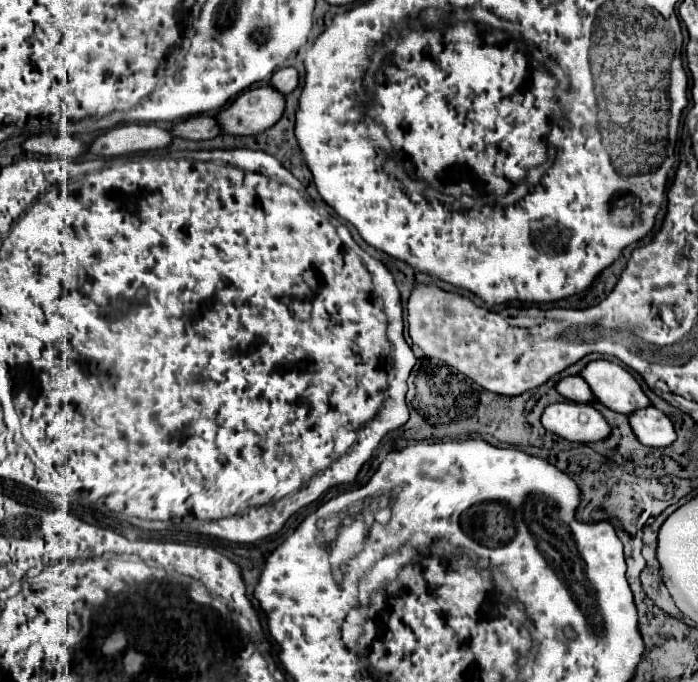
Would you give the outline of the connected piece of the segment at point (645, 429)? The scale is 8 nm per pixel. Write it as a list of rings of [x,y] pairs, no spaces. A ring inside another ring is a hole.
[[[650,406],[646,410],[638,410],[638,412],[630,414],[628,418],[630,418],[630,426],[632,426],[636,438],[644,446],[666,448],[678,438],[672,420],[654,406]]]

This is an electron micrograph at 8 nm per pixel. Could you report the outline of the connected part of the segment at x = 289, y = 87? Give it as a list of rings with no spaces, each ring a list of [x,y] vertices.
[[[280,68],[274,76],[272,76],[272,86],[278,88],[282,94],[290,94],[296,86],[298,86],[300,78],[296,68]]]

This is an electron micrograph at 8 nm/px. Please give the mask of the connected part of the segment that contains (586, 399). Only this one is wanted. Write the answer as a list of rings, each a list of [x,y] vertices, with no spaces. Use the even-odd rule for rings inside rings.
[[[568,376],[568,378],[562,378],[558,384],[556,384],[556,390],[566,396],[568,400],[572,402],[582,402],[582,404],[590,404],[594,402],[594,394],[588,386],[588,382],[582,380],[582,376]]]

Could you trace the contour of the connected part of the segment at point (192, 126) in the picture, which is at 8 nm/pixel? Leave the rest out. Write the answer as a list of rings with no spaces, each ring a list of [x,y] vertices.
[[[194,116],[194,118],[174,126],[172,134],[184,136],[190,140],[212,140],[218,134],[222,134],[222,128],[220,128],[218,120],[212,116]]]

